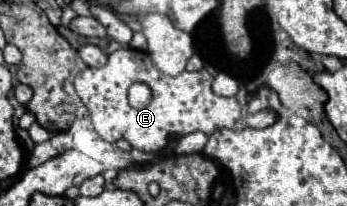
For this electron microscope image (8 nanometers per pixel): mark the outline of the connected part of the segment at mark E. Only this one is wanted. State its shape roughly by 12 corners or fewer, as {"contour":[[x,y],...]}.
{"contour":[[122,48],[74,88],[102,140],[142,152],[170,136],[266,128],[212,92],[206,68],[164,76]]}

